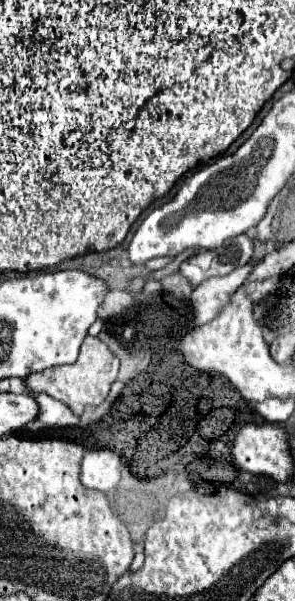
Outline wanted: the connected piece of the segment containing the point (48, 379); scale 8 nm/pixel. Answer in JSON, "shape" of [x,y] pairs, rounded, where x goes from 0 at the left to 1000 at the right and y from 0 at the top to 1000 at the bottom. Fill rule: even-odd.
{"shape":[[[295,557],[275,574],[261,604],[200,607],[200,611],[132,617],[125,624],[98,624],[85,631],[85,644],[105,657],[132,657],[132,654],[173,657],[180,664],[220,671],[268,694],[295,674],[336,674],[363,664],[369,647],[397,627],[397,617],[403,617],[403,597],[363,581],[349,567]]]}

